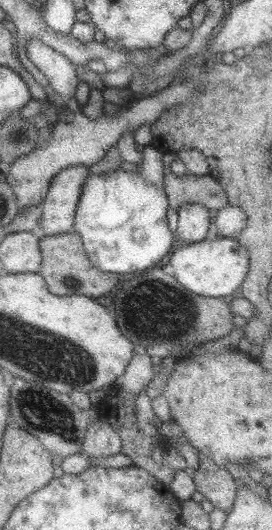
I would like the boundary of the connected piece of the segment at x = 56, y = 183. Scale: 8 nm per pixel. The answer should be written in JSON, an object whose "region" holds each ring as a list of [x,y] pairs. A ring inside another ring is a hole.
{"region":[[[77,165],[77,167],[67,167],[63,171],[59,171],[57,175],[53,175],[49,191],[45,199],[40,203],[43,210],[41,210],[41,222],[36,229],[39,236],[57,235],[69,233],[74,229],[74,216],[77,211],[77,206],[83,191],[83,184],[85,180],[91,176],[88,166]]]}

